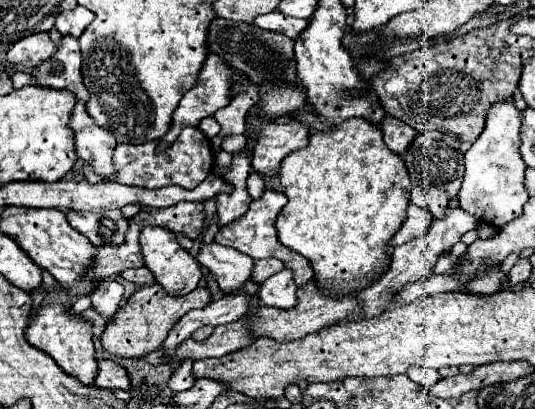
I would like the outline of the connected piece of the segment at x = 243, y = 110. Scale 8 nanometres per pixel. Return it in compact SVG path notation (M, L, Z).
M252 85L246 87L246 91L240 91L224 109L214 113L214 119L220 123L220 133L212 137L212 149L214 153L222 151L222 141L228 135L242 135L246 131L246 115L248 109L252 109L258 103L258 89Z

